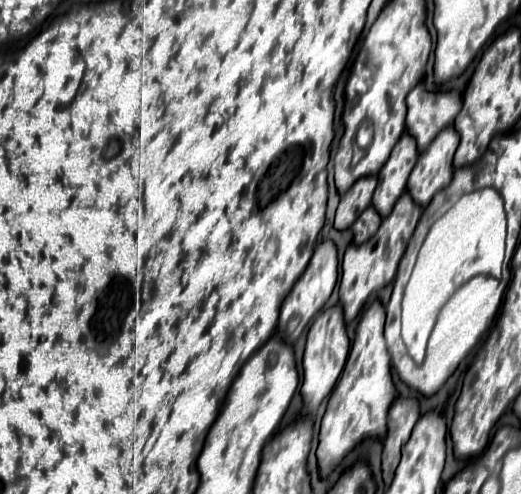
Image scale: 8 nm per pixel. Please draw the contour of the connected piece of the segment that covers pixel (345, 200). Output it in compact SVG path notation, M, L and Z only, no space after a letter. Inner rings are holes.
M376 176L360 178L340 198L340 206L336 210L336 222L334 222L334 228L336 230L346 230L346 228L350 228L354 224L354 220L370 206L374 188L376 188Z

